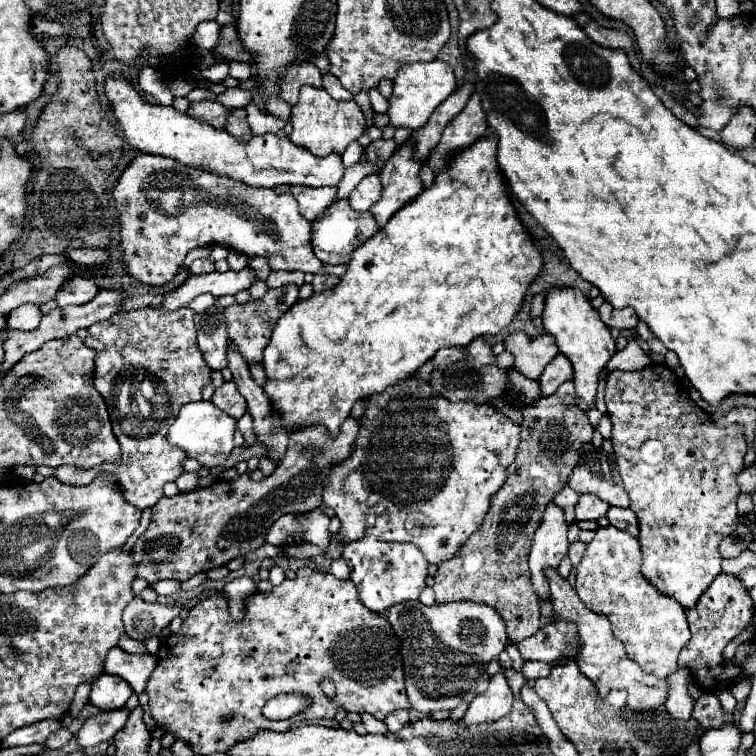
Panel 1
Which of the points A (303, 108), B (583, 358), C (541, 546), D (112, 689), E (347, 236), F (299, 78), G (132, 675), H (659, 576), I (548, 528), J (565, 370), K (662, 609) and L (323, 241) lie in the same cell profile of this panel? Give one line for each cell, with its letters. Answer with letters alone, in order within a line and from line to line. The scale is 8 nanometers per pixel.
A
B
C I
D
E L
F
G
H
J
K

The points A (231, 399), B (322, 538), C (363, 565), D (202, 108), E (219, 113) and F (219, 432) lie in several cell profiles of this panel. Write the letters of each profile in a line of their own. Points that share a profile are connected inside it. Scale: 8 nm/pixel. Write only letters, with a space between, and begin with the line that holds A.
A
B
C
D E
F

